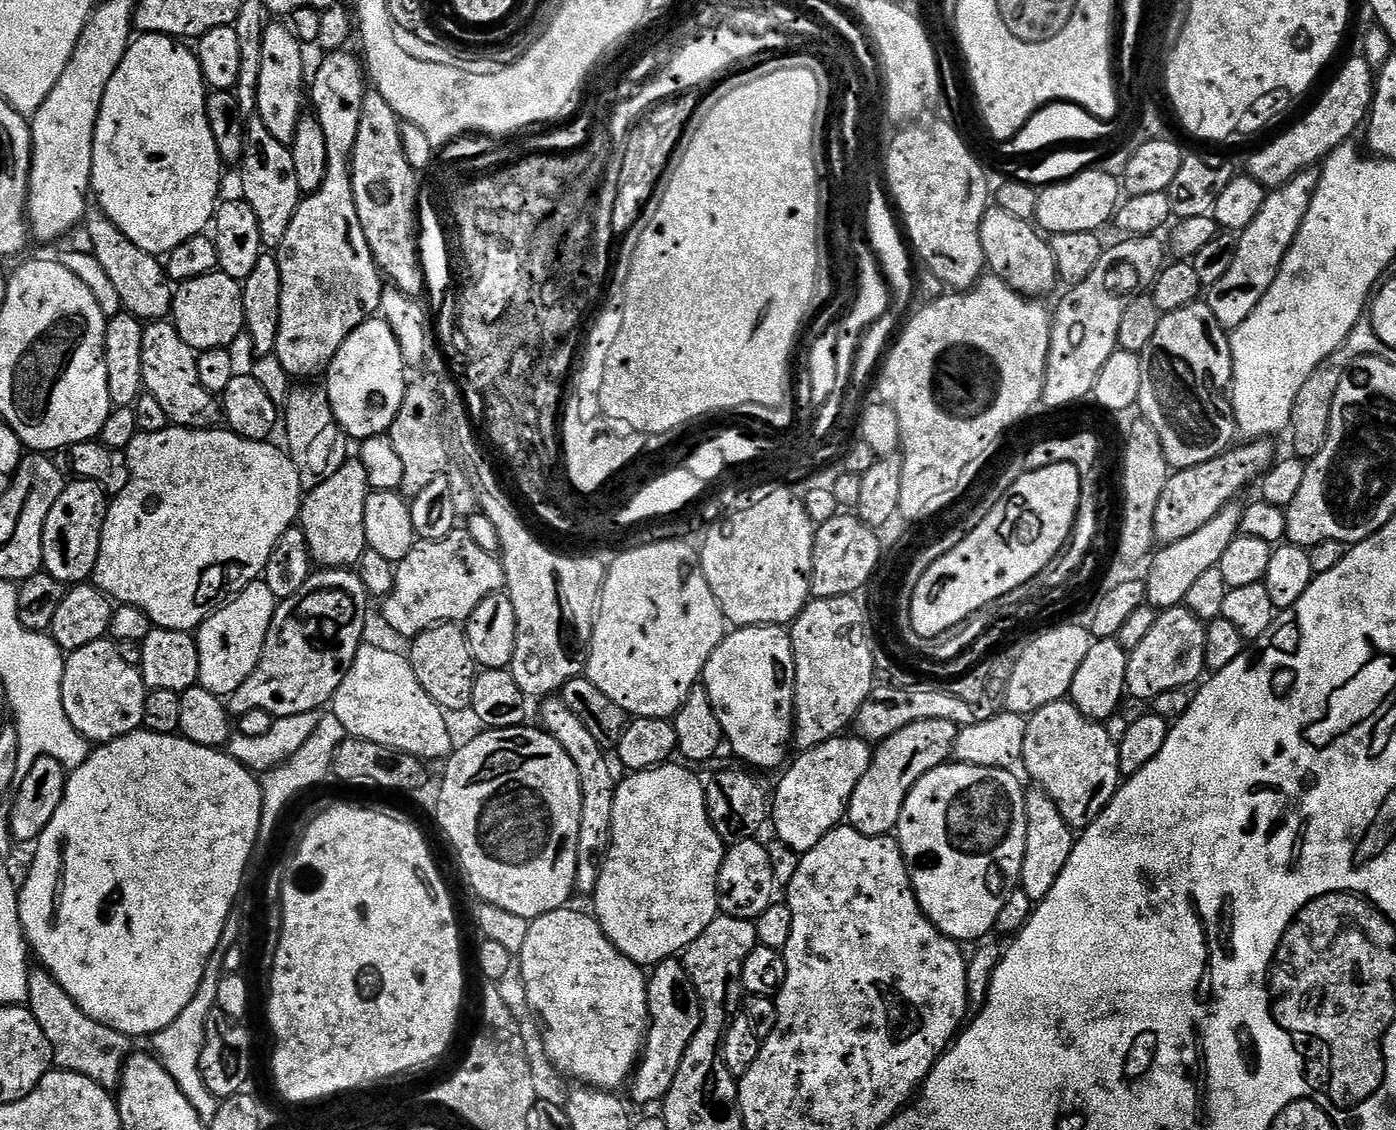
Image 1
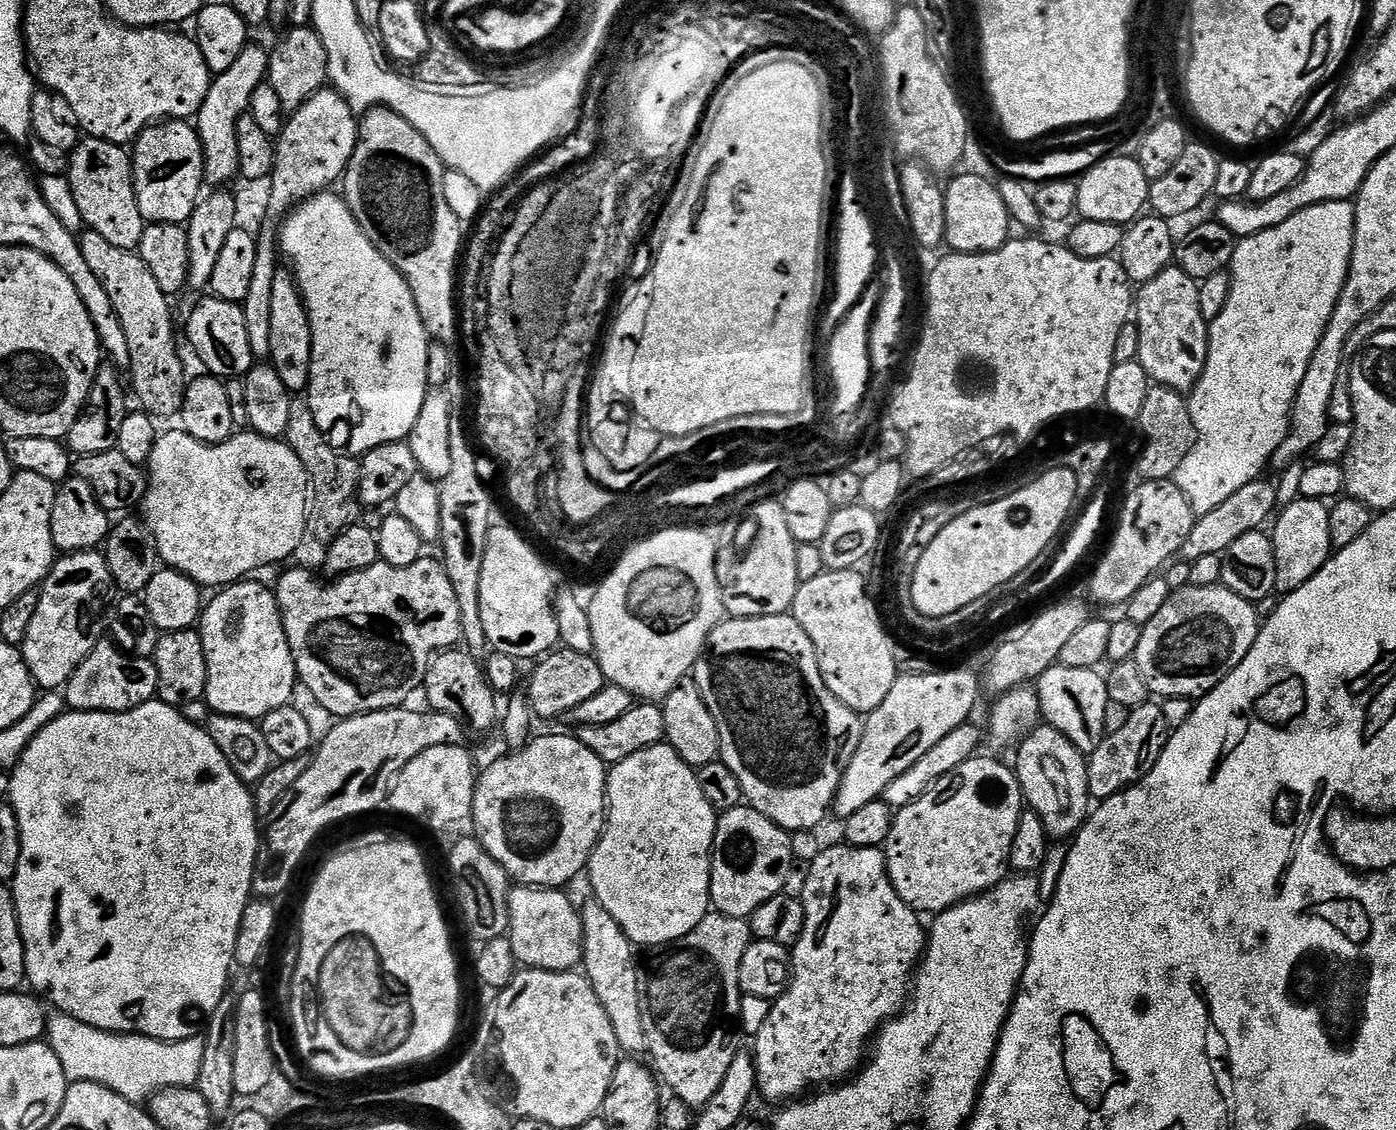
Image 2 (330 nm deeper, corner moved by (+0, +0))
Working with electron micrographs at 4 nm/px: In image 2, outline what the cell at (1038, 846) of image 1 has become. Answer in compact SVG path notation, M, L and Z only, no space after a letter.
M1045 723L1033 728L1020 741L1015 752L1014 771L1025 805L1036 812L1038 818L1042 818L1042 826L1046 826L1053 841L1064 842L1075 837L1090 815L1088 762L1085 753L1077 750L1066 738L1066 734Z

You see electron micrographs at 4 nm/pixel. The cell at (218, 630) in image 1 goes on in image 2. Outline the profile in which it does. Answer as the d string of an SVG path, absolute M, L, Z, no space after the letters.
M255 579L227 585L217 591L212 601L207 601L198 621L198 631L206 650L208 681L204 699L213 713L221 716L237 716L247 720L261 721L266 714L279 708L289 707L292 691L298 688L296 663L286 638L284 617L280 615L280 604L276 593L264 584L255 584Z

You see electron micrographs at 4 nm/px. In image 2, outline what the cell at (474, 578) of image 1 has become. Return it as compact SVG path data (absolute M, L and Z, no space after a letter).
M421 558L414 566L390 566L383 562L371 564L360 572L352 572L349 576L333 579L332 584L319 584L313 573L307 568L291 566L274 583L276 601L280 604L280 615L284 617L284 629L292 657L296 663L296 674L301 685L308 687L308 692L329 712L332 718L360 716L364 712L381 712L387 708L399 708L409 703L408 695L419 689L424 683L428 665L433 656L451 649L461 643L460 615L458 614L458 598L454 598L454 586L450 586L450 578L446 574L443 563L439 559Z

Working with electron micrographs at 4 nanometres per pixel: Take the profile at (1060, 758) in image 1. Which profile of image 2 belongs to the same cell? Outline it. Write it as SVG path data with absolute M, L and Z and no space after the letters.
M1059 662L1053 664L1050 670L1046 670L1040 675L1039 680L1035 681L1034 687L1038 694L1040 703L1040 715L1043 723L1050 725L1054 730L1066 734L1066 738L1075 746L1077 750L1085 754L1091 754L1105 738L1106 726L1106 706L1108 705L1107 682L1095 668L1078 670L1074 666L1066 666Z

